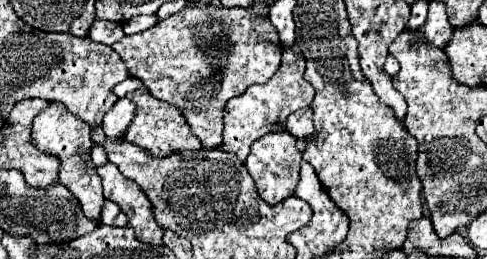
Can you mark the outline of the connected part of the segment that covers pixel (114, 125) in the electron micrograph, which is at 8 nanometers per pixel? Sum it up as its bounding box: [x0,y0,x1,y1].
[103,97,135,137]

